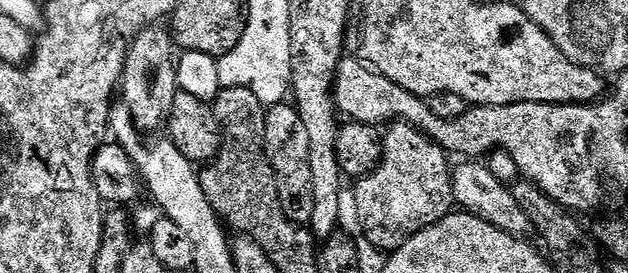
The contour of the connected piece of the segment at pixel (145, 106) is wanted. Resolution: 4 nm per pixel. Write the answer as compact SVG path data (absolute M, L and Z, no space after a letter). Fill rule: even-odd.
M146 28L133 39L119 84L119 94L123 96L130 122L144 134L157 134L168 127L175 96L179 92L177 62L175 54L173 56L175 43L168 29L157 29L161 28Z

